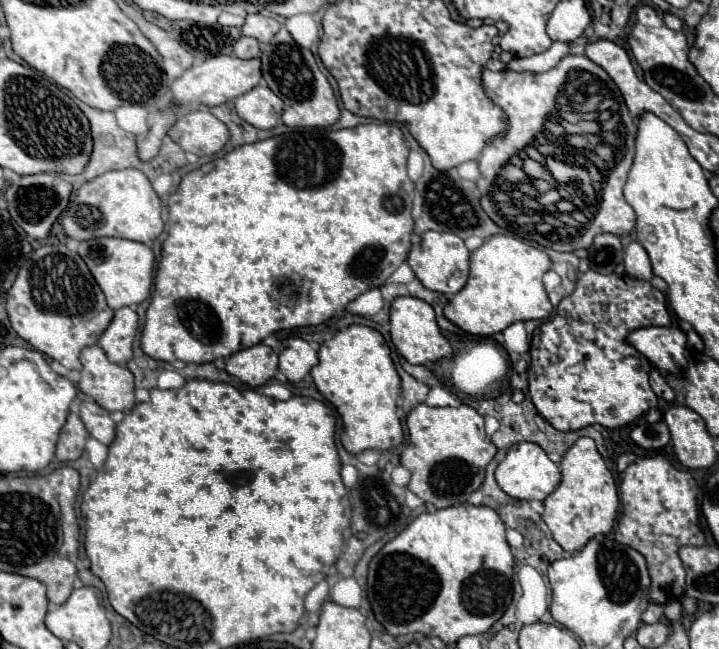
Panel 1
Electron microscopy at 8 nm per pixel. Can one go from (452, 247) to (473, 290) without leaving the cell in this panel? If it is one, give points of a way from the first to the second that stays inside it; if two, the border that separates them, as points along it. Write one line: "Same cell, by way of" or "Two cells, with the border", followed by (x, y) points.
Two cells, with the border (449, 297), (459, 292), (459, 290), (461, 290), (461, 288), (465, 286), (468, 280)

